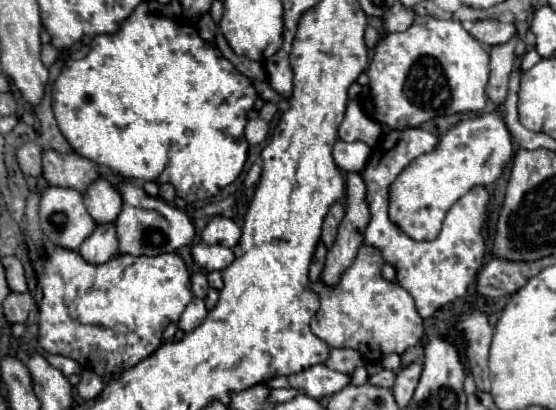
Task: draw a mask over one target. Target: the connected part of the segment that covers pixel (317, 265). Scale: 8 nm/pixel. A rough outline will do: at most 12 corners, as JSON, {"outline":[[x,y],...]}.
{"outline":[[323,242],[317,244],[309,280],[315,282],[321,276],[327,248]]}

